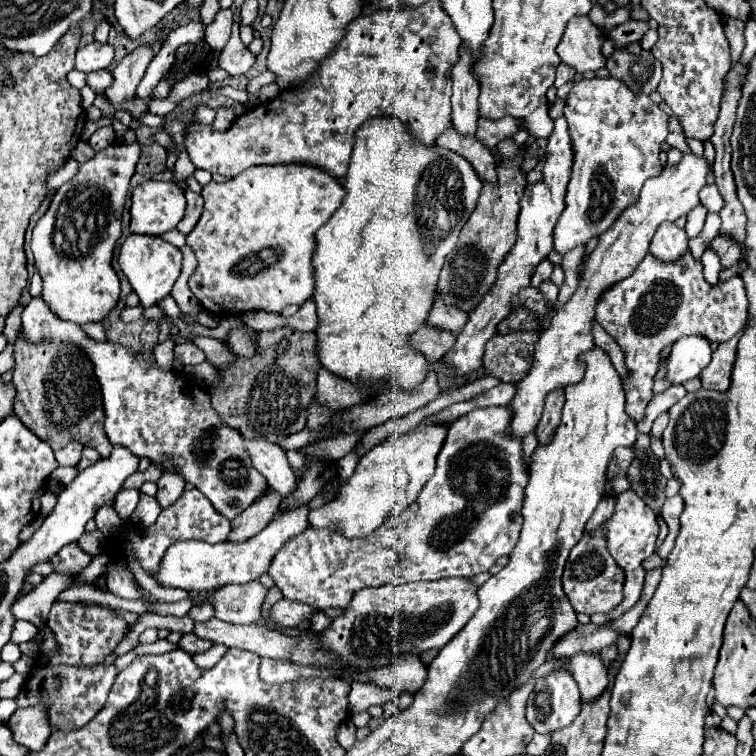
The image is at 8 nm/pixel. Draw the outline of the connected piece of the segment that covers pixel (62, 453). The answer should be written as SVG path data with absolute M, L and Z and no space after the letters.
M70 442L66 448L56 452L56 460L60 466L76 466L82 458L82 444L80 442Z

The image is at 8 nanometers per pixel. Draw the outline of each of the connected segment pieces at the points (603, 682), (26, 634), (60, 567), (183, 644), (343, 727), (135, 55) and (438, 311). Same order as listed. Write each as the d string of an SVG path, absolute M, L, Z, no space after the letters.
M582 652L582 656L574 656L574 660L570 660L570 668L572 668L574 680L578 682L582 702L596 700L608 688L606 666L604 666L600 654L586 656Z
M17 620L14 624L14 632L12 632L12 642L14 642L14 644L34 640L36 636L38 636L38 628L31 622Z
M76 542L74 544L66 544L66 548L62 548L58 554L54 554L48 562L54 568L54 574L64 574L64 576L74 576L78 572L82 572L94 556L90 556L88 552L84 552Z
M184 634L182 640L180 640L180 648L186 650L190 656L206 652L210 646L212 646L212 642L204 642L198 636L194 636L194 634Z
M346 718L340 726L338 726L338 732L336 732L336 740L338 740L338 744L344 748L344 750L348 750L354 742L356 742L356 726L352 724L352 720L350 718Z
M142 44L138 46L134 52L130 52L112 72L114 74L114 84L106 90L106 94L110 94L112 102L122 102L122 100L130 100L134 98L134 92L140 84L140 80L144 78L144 72L148 68L148 64L152 62L154 52L150 44Z
M436 292L434 304L430 308L430 316L426 318L424 326L438 328L438 330L448 330L452 334L460 334L464 324L466 324L466 320L468 320L468 314L458 312L458 308L446 308L446 302Z

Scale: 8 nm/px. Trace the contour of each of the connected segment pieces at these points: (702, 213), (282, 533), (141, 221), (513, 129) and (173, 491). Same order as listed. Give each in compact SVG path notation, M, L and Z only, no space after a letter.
M698 204L698 206L688 214L688 222L686 222L686 228L684 228L686 234L688 234L688 238L696 236L696 234L702 230L706 216L708 216L708 210L706 210L704 204Z
M306 504L282 508L282 510L278 510L278 514L270 520L270 524L262 532L258 532L256 536L252 536L244 542L220 542L220 544L210 544L210 542L202 542L202 540L178 542L178 544L170 546L168 552L164 554L156 580L164 586L184 588L188 592L220 588L224 584L246 584L246 582L258 580L262 574L268 572L270 560L282 548L282 544L286 544L286 540L290 540L310 528L308 512L310 512L310 508Z
M148 180L148 182L134 188L134 192L132 192L132 212L130 214L132 214L130 232L160 236L168 230L174 230L176 224L184 218L184 214L186 214L186 196L174 182Z
M480 118L478 120L478 130L476 136L480 142L484 142L492 152L496 152L496 144L508 136L514 136L518 130L522 130L520 120L512 120L512 118L500 118L500 120L486 120Z
M164 472L156 484L158 484L156 498L158 498L160 506L166 508L168 504L172 504L184 492L186 482L182 480L182 476L174 476L174 472Z

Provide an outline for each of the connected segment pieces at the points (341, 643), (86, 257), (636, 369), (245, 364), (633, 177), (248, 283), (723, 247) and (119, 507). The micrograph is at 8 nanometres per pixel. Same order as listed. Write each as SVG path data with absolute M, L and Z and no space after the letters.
M468 578L364 588L354 594L350 608L318 634L318 640L322 640L322 648L330 648L334 656L350 660L354 668L366 668L366 672L370 668L386 668L398 654L420 654L428 648L444 648L478 610L476 590Z
M114 142L108 148L104 148L102 152L96 152L90 160L80 164L80 168L72 180L68 180L66 184L62 184L56 190L48 212L34 226L32 252L36 258L36 268L44 282L42 298L46 300L50 310L64 320L72 320L76 324L100 322L118 302L120 280L112 268L112 252L114 252L114 244L122 232L120 218L122 218L130 178L134 174L138 156L140 156L138 142L134 142L134 144Z
M690 250L670 264L658 262L652 254L646 254L632 276L602 292L596 300L596 320L626 354L626 366L630 368L630 380L624 382L626 412L640 422L652 398L652 380L660 352L690 334L716 344L734 338L748 322L746 288L740 276L718 284L706 282L702 262L696 260Z
M292 328L258 332L258 354L254 358L238 358L226 370L220 370L220 380L210 392L210 404L220 420L240 430L246 438L270 442L280 442L300 432L306 424L308 402L316 394L316 374L320 370L314 348L316 334L312 332L296 332Z
M612 76L574 82L564 116L574 144L574 166L566 208L554 228L554 250L560 254L606 232L622 210L638 200L644 182L662 172L658 154L660 142L668 136L668 116L650 96L634 94Z
M310 164L258 166L228 182L206 184L204 214L186 236L198 260L188 280L192 294L210 312L214 304L234 314L250 310L280 314L288 304L302 306L316 290L312 270L316 230L334 214L342 196L342 184Z
M722 234L712 240L712 248L722 258L724 268L730 268L740 258L740 252L742 252L742 248L736 240L730 240L730 236L722 236Z
M122 488L122 492L118 492L118 496L114 498L114 510L122 516L122 520L128 520L138 504L138 496L140 496L140 490L132 488Z

